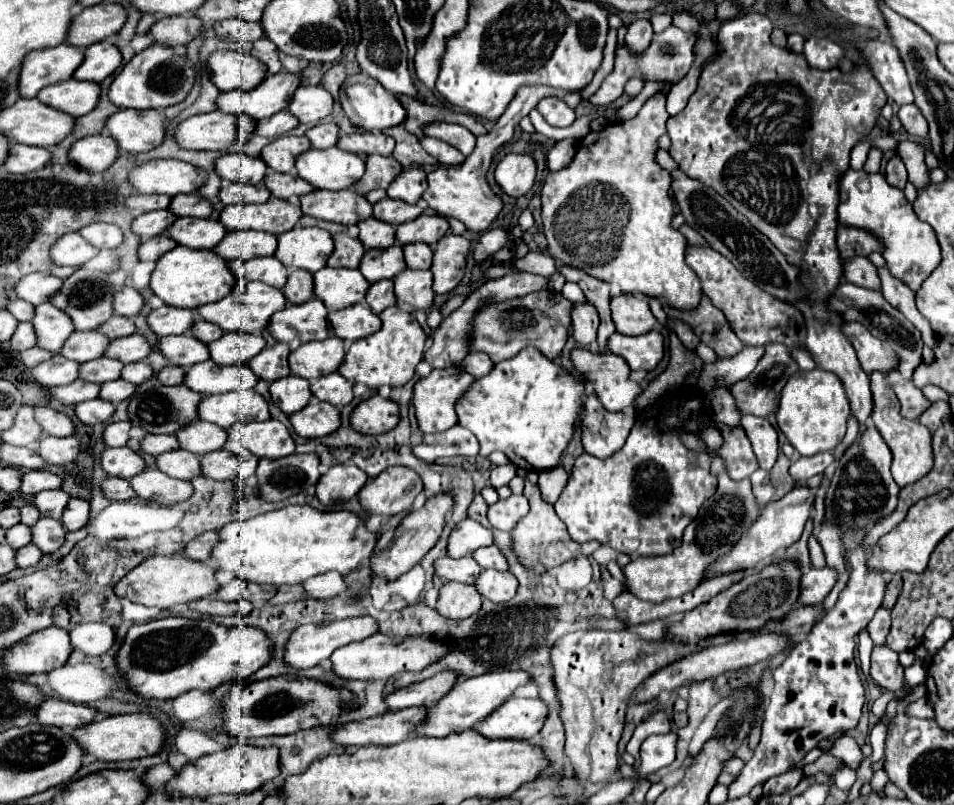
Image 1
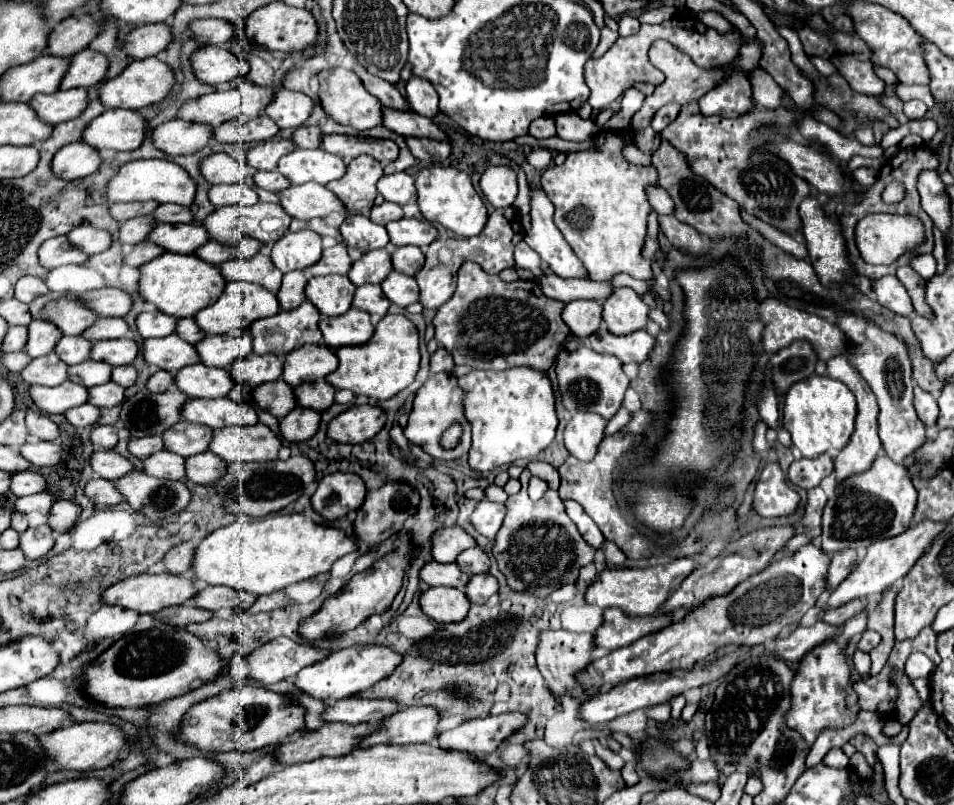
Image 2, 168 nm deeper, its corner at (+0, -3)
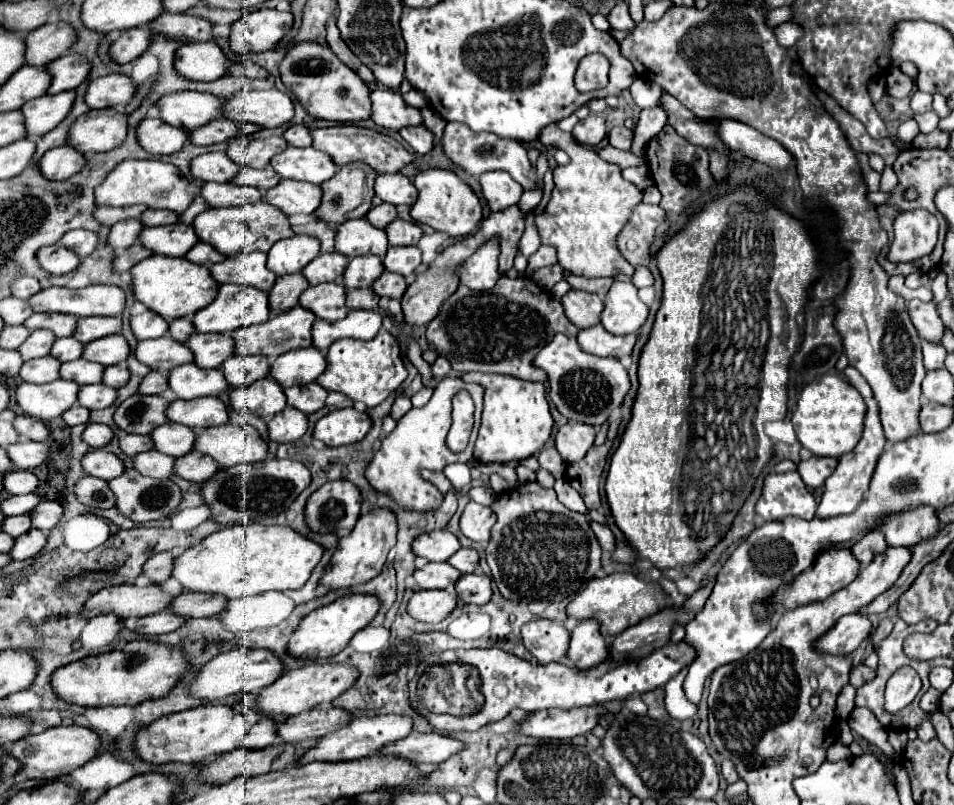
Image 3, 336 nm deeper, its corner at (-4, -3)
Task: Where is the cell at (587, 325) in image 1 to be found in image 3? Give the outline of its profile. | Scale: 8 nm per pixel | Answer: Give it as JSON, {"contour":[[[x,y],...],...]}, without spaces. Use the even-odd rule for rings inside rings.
{"contour":[[[570,290],[564,298],[564,312],[566,318],[580,330],[596,326],[600,322],[600,314],[604,308],[604,302],[598,298],[598,294]]]}

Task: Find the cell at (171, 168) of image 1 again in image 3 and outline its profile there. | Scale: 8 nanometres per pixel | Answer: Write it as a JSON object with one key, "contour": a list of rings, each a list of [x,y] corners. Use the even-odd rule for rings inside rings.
{"contour":[[[126,160],[120,162],[106,180],[96,188],[96,204],[98,206],[134,206],[146,204],[148,208],[168,208],[182,214],[194,200],[188,190],[188,180],[182,172],[168,162],[162,160]]]}

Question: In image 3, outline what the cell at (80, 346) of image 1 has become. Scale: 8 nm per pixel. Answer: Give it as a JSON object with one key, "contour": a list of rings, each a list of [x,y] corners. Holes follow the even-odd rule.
{"contour":[[[70,336],[70,338],[58,338],[58,340],[54,342],[50,354],[52,354],[54,358],[58,358],[60,362],[70,362],[70,360],[80,358],[82,352],[84,352],[84,344],[78,342],[78,340],[74,340],[74,338]]]}

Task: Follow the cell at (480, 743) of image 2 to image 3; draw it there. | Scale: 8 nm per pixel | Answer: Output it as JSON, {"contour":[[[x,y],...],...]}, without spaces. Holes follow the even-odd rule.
{"contour":[[[430,732],[430,734],[410,734],[408,738],[384,746],[380,754],[396,754],[396,756],[406,756],[408,760],[416,762],[416,764],[440,764],[442,760],[448,760],[450,756],[454,756],[454,752],[458,752],[458,748],[462,748],[462,740],[456,740],[448,734],[440,734],[440,732]]]}

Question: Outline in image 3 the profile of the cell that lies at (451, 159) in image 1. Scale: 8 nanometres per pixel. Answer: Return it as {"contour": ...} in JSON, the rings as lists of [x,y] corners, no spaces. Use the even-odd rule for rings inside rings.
{"contour":[[[408,126],[400,130],[400,136],[414,148],[416,154],[424,156],[434,148],[434,134],[424,126]]]}

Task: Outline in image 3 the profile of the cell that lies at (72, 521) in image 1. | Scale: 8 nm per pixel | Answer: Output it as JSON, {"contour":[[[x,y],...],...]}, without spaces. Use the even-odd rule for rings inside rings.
{"contour":[[[40,502],[30,514],[32,526],[38,530],[52,530],[64,514],[64,508],[58,502]]]}

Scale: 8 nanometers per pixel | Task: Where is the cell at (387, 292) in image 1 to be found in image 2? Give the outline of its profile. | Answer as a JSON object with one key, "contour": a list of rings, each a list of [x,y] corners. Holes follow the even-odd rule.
{"contour":[[[364,284],[364,286],[356,288],[352,306],[358,308],[358,310],[364,310],[368,314],[384,316],[386,310],[388,310],[388,306],[390,306],[390,300],[386,300],[386,296],[382,296],[382,288],[380,286],[376,286],[376,284]]]}

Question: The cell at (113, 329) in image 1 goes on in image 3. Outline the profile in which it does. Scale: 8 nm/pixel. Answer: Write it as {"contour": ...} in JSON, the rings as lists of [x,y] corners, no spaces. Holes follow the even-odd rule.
{"contour":[[[102,316],[80,318],[78,326],[76,326],[76,332],[74,332],[74,338],[80,340],[82,344],[88,344],[92,340],[118,334],[120,330],[122,330],[122,320],[120,318],[102,318]]]}

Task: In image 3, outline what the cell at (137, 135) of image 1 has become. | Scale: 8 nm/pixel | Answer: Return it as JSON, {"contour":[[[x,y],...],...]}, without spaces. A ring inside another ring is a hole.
{"contour":[[[114,108],[88,110],[72,124],[68,144],[80,150],[82,154],[108,152],[112,148],[118,148],[118,144],[126,140],[126,134],[128,134],[126,114],[116,112]]]}

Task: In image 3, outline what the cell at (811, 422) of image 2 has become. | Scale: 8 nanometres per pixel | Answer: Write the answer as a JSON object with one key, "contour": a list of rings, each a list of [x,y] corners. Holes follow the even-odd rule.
{"contour":[[[824,374],[804,386],[798,398],[798,408],[792,414],[792,424],[800,444],[812,454],[840,458],[858,444],[864,428],[864,414],[866,404],[860,392],[840,376]]]}

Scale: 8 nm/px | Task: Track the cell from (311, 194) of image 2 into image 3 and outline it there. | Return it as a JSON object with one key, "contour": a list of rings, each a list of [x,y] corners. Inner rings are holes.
{"contour":[[[282,180],[276,188],[268,190],[266,200],[280,208],[286,216],[292,214],[312,214],[318,210],[322,200],[322,190],[316,184],[306,184],[298,180]]]}

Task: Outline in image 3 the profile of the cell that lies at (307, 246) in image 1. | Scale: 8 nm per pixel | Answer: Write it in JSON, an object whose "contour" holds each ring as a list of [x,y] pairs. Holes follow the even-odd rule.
{"contour":[[[292,236],[278,240],[268,252],[268,268],[276,276],[300,272],[320,254],[320,242],[312,236]]]}

